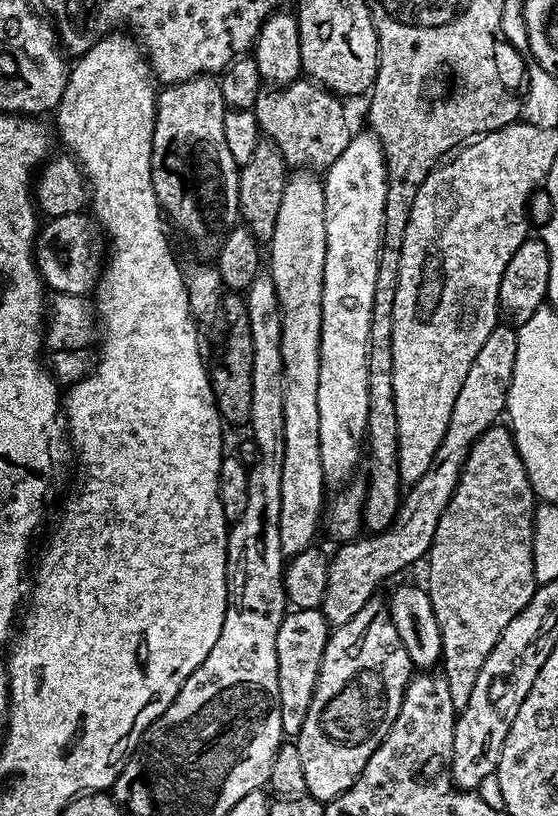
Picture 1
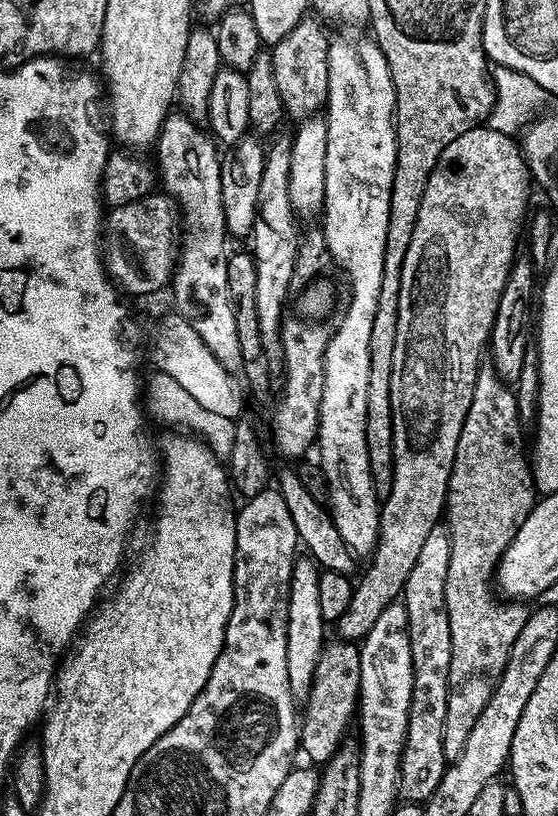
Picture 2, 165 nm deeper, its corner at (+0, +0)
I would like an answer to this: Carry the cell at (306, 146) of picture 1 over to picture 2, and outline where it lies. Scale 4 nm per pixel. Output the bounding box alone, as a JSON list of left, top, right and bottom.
[270,14,330,122]

